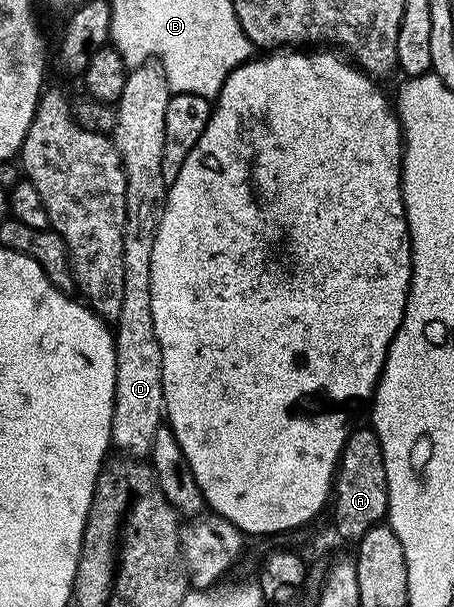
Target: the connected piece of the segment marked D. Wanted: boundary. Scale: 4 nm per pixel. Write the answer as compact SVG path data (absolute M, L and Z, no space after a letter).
M140 63L130 70L123 97L115 105L117 120L111 134L125 170L125 232L123 233L123 309L115 324L115 397L111 443L118 452L148 456L151 441L163 425L163 353L151 317L151 249L163 217L167 185L163 181L163 129L171 92L163 65Z

